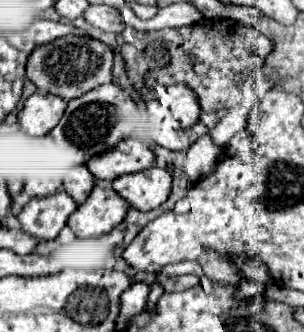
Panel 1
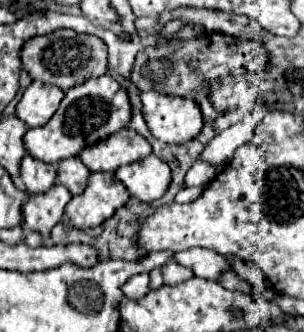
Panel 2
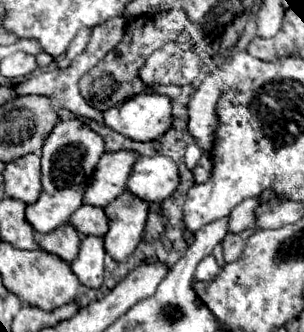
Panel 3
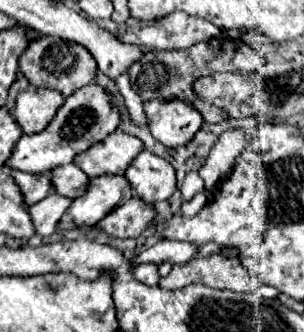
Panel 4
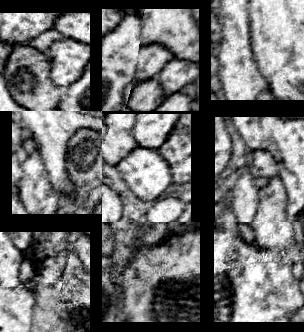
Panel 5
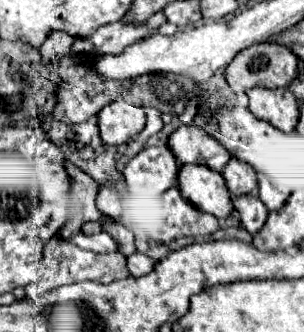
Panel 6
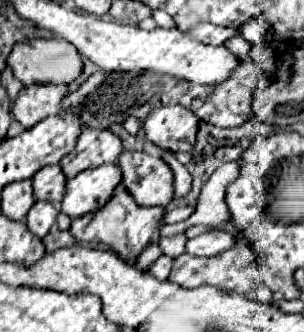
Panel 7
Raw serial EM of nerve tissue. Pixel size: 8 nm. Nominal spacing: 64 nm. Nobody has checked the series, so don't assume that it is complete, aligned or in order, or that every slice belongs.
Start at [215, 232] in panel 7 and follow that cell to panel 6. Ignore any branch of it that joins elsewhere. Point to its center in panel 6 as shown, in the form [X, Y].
[101, 243]

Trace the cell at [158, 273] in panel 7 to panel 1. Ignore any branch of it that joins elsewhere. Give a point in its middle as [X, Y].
[133, 303]

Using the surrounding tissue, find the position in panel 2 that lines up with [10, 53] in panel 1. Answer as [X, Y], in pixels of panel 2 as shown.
[8, 43]

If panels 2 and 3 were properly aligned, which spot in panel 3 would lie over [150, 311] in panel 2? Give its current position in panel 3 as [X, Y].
[231, 287]

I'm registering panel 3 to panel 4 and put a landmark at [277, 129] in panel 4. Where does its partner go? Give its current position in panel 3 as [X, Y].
[234, 66]

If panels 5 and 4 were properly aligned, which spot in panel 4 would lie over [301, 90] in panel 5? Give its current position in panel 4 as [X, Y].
[98, 316]

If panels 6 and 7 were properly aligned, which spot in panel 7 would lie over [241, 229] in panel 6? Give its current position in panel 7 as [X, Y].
[53, 233]

